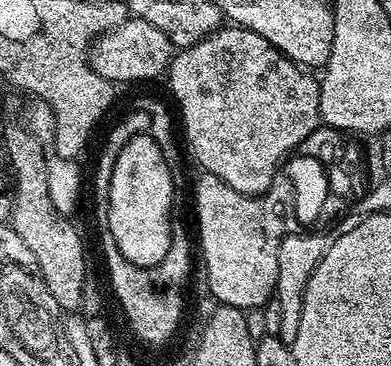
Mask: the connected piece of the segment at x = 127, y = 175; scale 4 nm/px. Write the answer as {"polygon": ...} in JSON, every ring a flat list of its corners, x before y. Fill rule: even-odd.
{"polygon":[[150,133,137,135,123,145,111,174,107,230,114,236,118,252,131,264,154,266,167,256,175,229,174,223,169,223,169,217,173,214,173,180,175,180,175,174,164,162,163,152,160,151,159,144]]}

